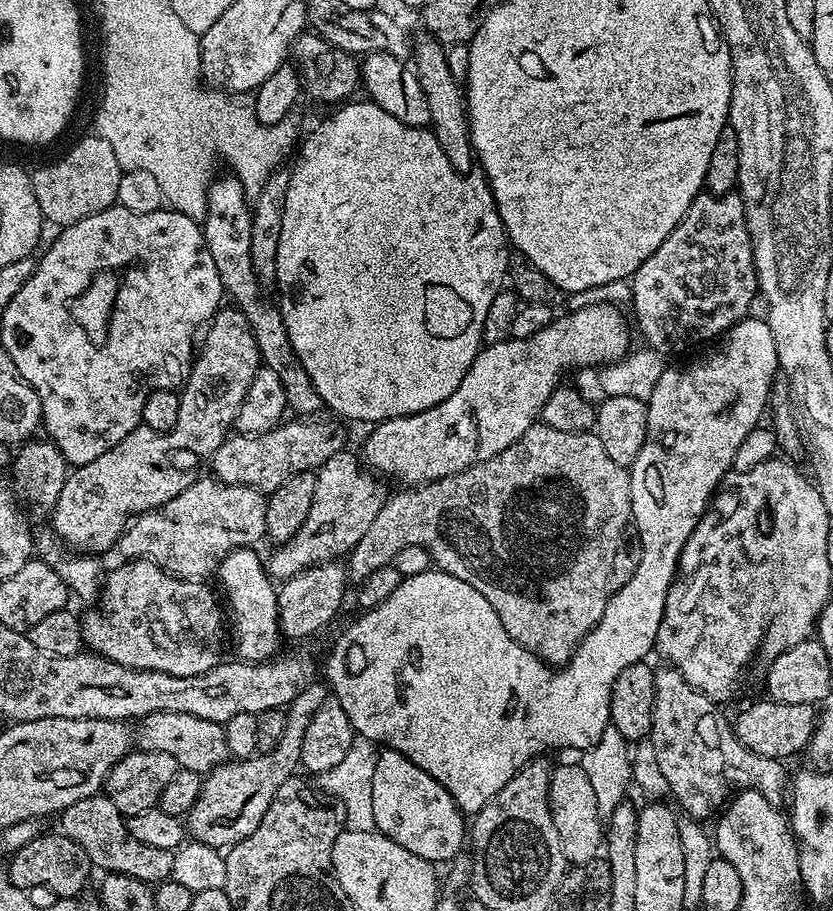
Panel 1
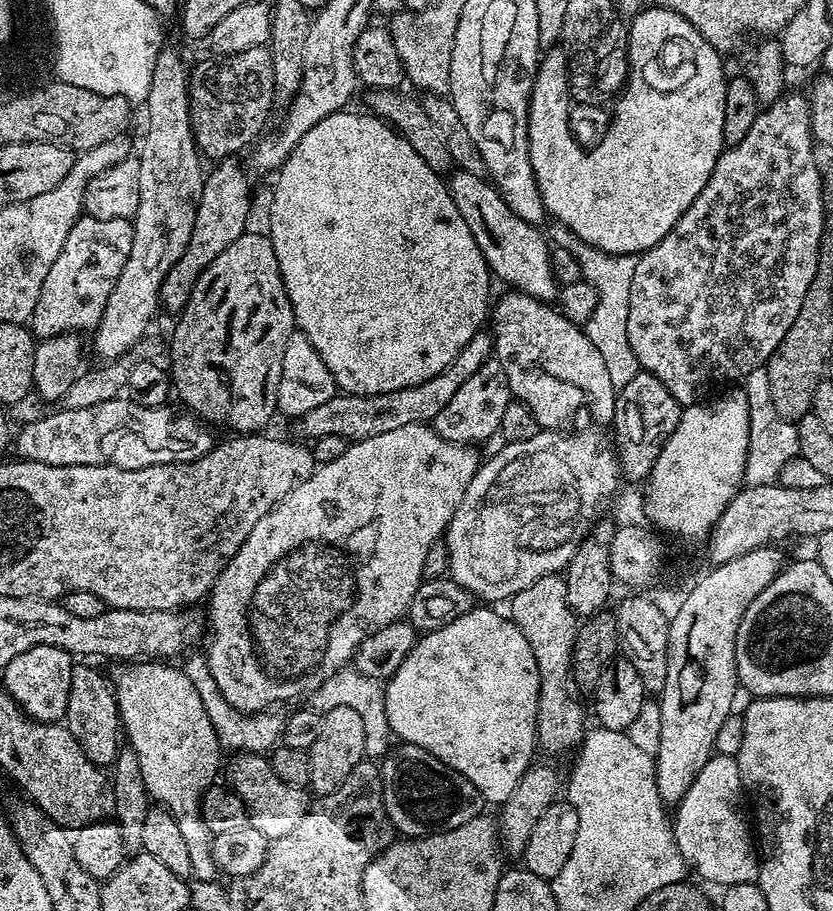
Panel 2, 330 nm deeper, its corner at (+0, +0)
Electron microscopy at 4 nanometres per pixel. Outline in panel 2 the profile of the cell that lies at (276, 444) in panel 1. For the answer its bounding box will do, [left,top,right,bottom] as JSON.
[295,331,494,442]

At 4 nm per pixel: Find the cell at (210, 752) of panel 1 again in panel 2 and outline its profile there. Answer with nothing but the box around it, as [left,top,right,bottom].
[228,751,310,842]

